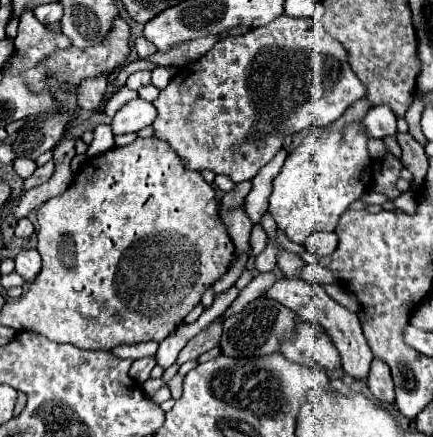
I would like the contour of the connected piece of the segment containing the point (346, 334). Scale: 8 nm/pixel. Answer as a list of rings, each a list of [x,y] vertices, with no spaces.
[[[280,279],[280,281],[274,283],[274,287],[268,289],[266,297],[276,299],[278,303],[282,303],[284,307],[288,307],[290,311],[294,311],[294,313],[296,313],[298,317],[302,317],[302,319],[310,319],[310,321],[322,323],[322,327],[326,329],[326,333],[332,337],[336,349],[340,351],[344,373],[366,383],[366,377],[368,377],[370,363],[372,363],[374,355],[372,355],[372,351],[370,351],[370,347],[368,347],[364,335],[362,335],[360,319],[358,319],[356,313],[344,309],[344,307],[338,305],[334,299],[330,299],[322,287],[310,285],[310,283],[306,283],[304,279]]]

